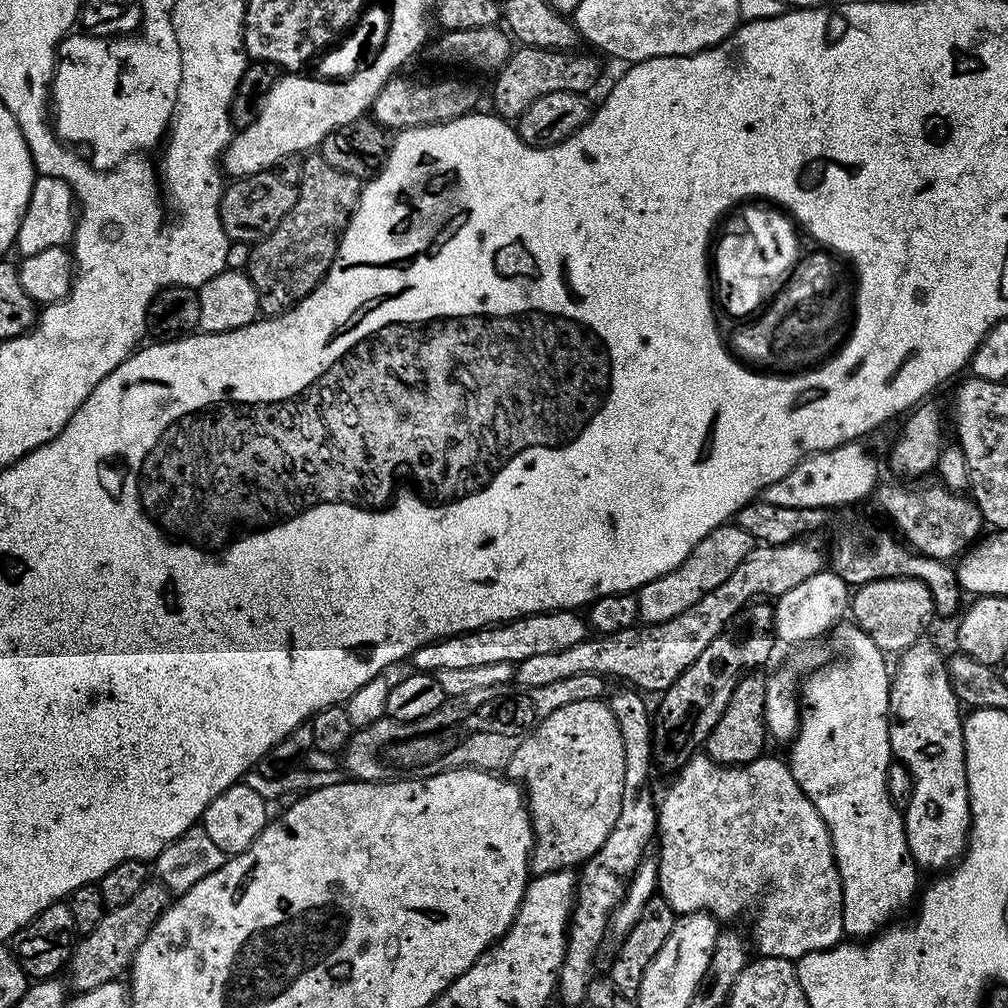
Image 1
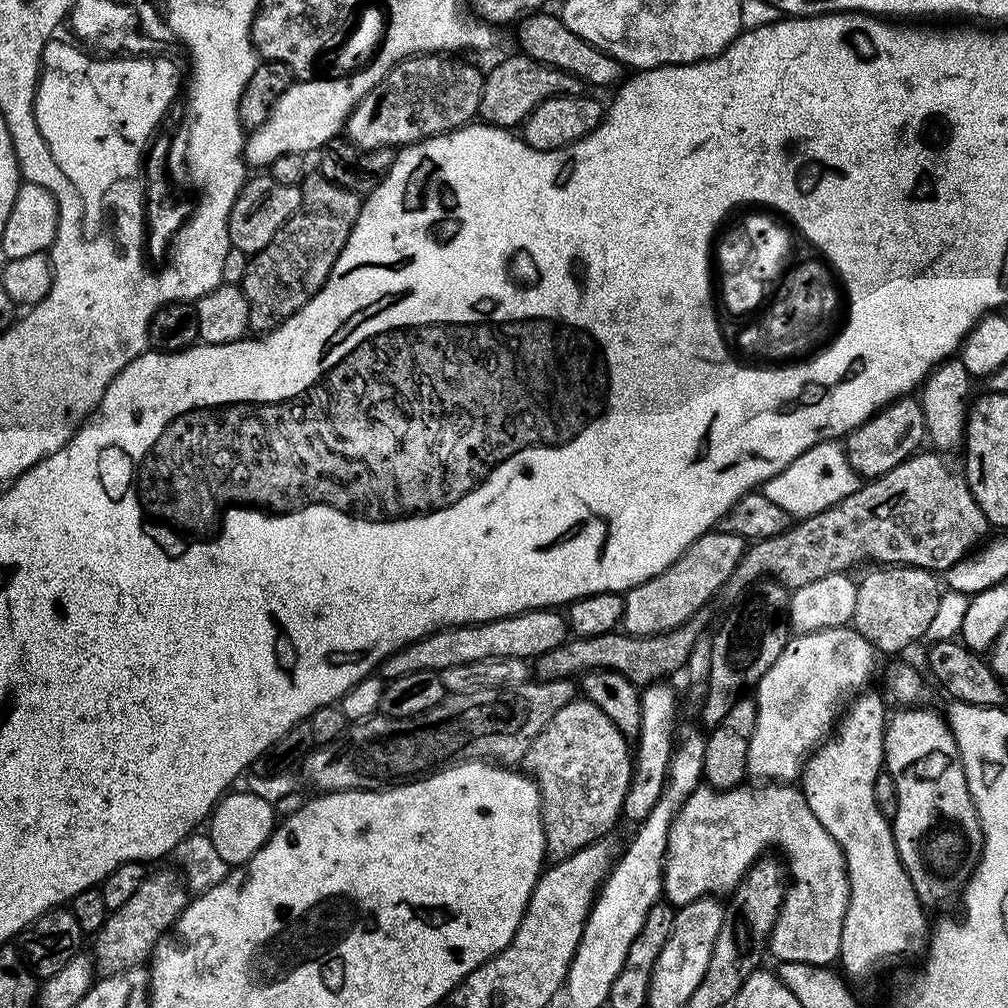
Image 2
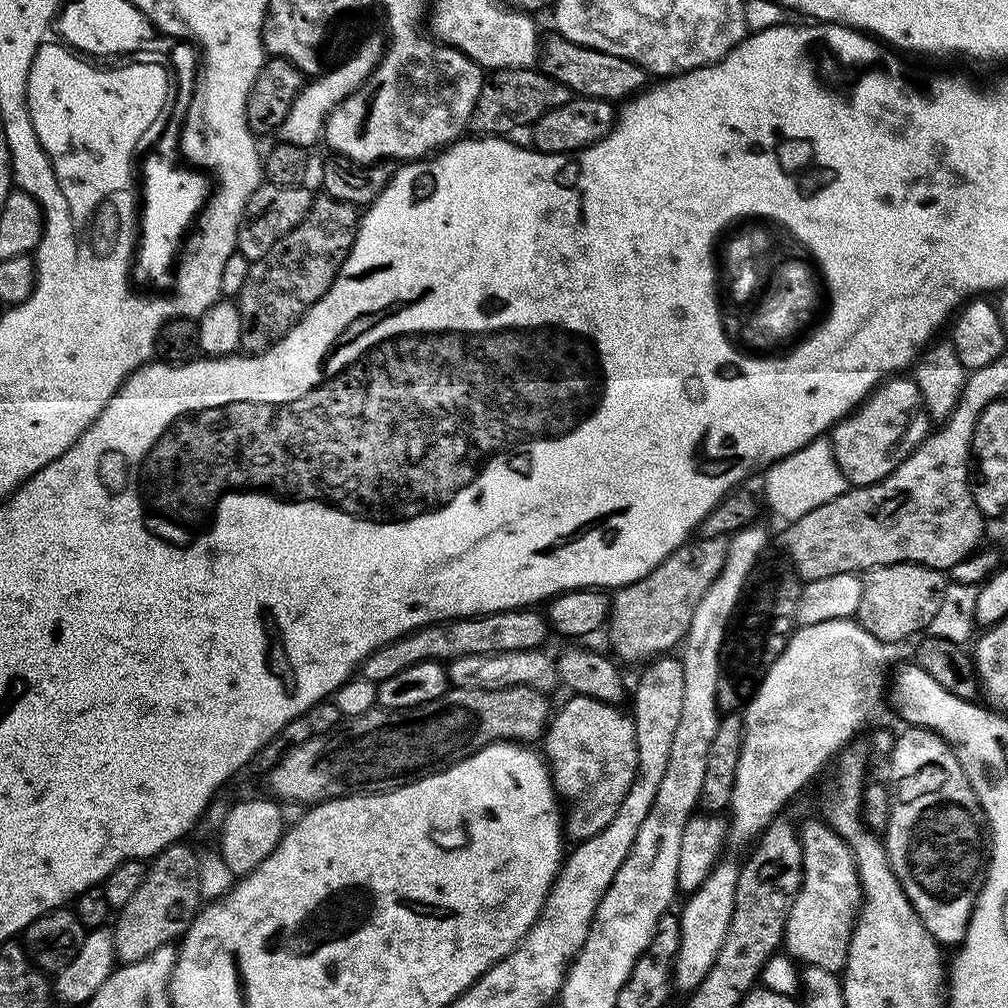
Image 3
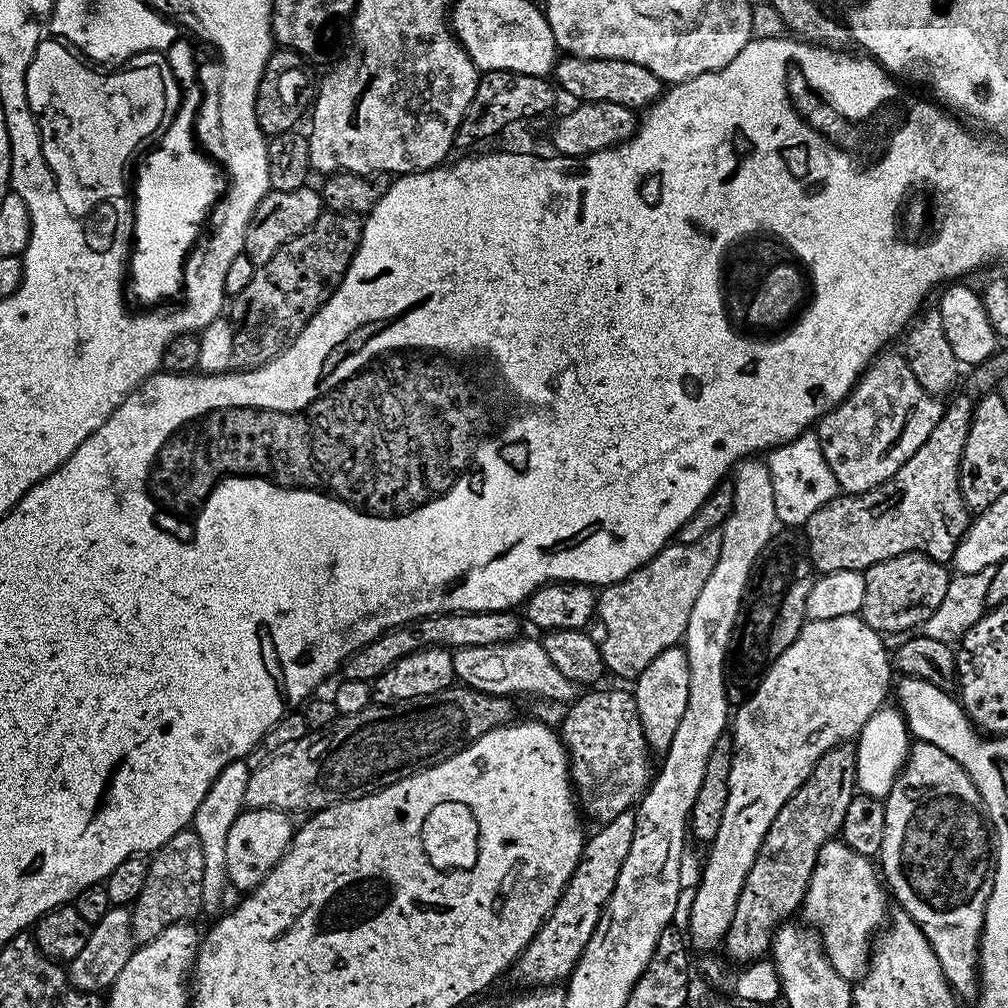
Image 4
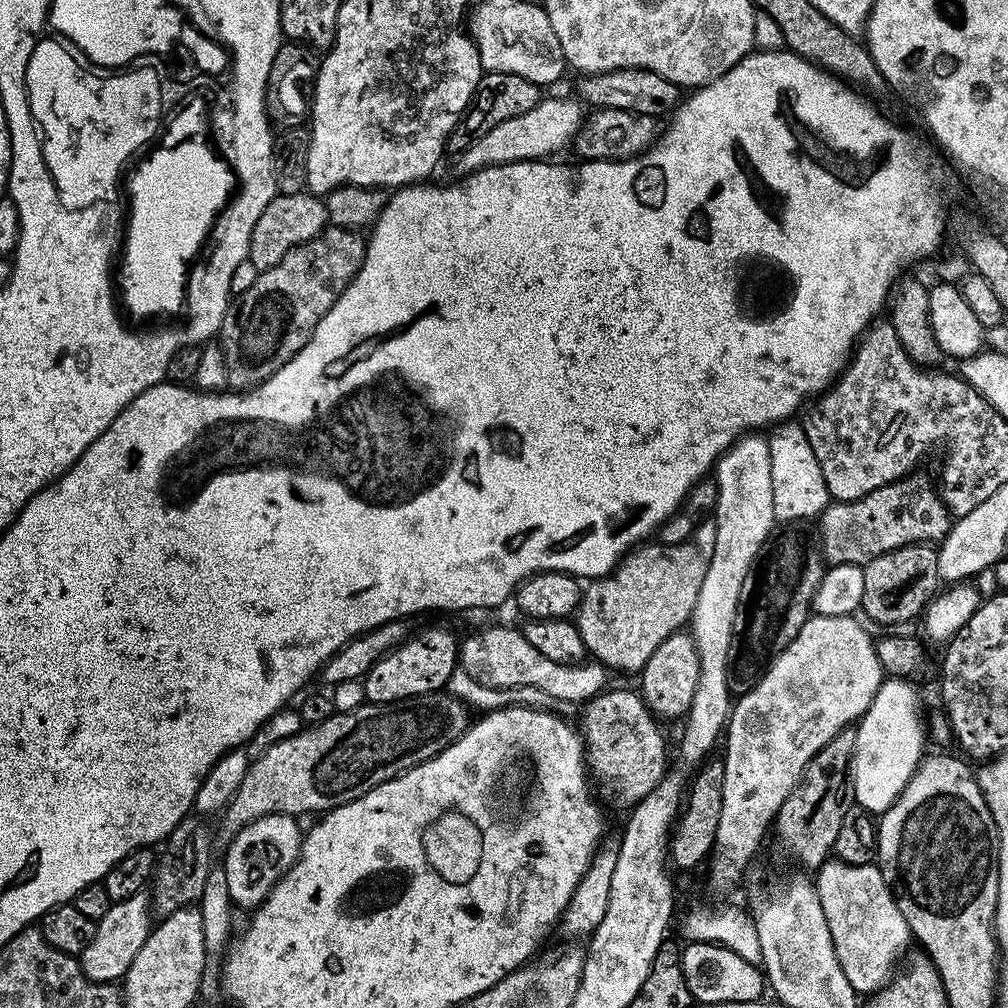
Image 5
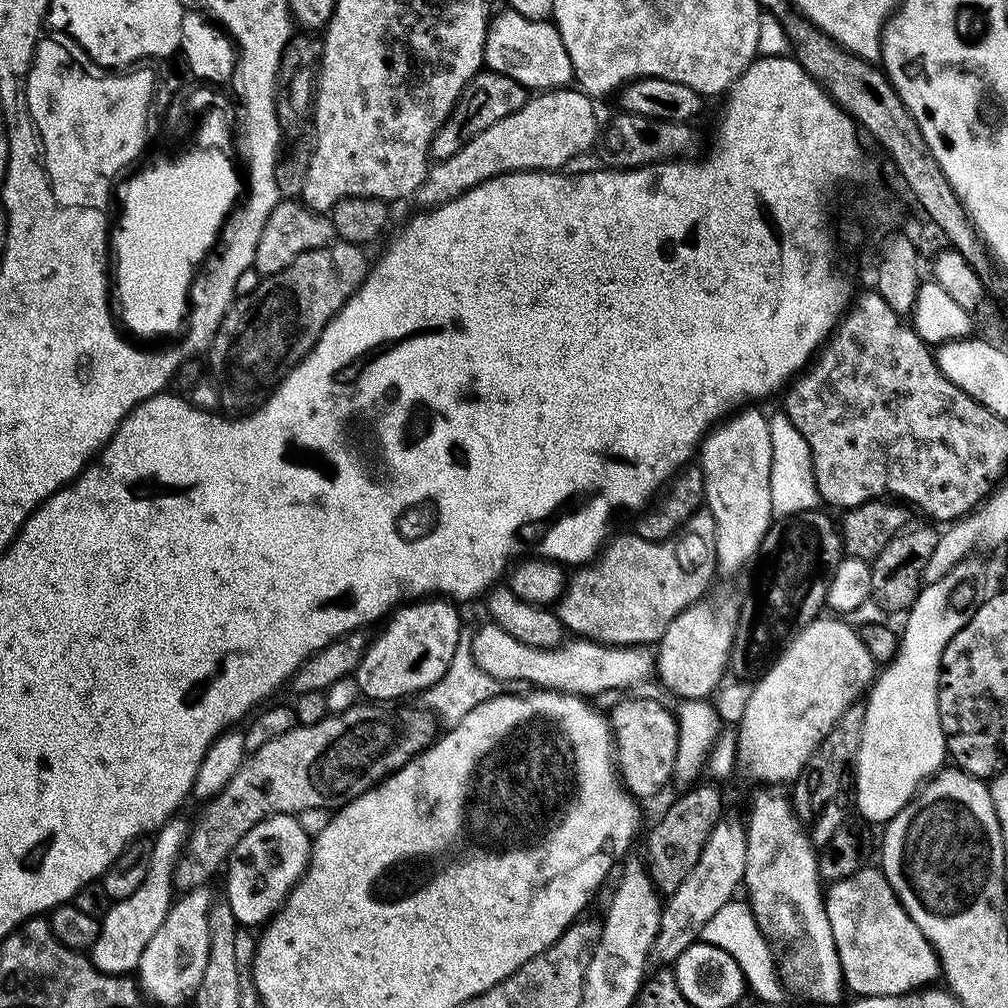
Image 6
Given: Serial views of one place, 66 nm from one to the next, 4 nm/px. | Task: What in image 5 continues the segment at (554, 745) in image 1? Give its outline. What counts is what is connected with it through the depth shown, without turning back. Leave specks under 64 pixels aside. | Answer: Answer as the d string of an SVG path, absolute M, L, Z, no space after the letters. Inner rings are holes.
M612 688L599 692L583 705L584 717L578 723L579 731L582 733L584 747L586 749L586 764L590 769L591 779L600 787L599 799L605 805L613 804L616 808L630 810L635 804L641 804L662 782L662 778L669 771L668 748L664 745L664 732L659 728L657 717L653 716L651 710L644 705L644 697L639 691L628 688Z

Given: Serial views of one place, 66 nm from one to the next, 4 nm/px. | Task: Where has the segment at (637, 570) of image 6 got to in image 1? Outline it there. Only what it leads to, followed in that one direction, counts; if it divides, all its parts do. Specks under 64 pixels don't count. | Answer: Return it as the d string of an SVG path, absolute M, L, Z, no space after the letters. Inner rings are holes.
M725 522L710 530L710 534L706 534L706 538L702 538L702 542L698 542L694 550L690 550L682 566L670 570L670 574L662 574L646 582L635 593L640 607L640 620L657 624L682 614L682 610L694 606L698 598L710 594L714 586L722 586L722 582L726 582L726 578L730 578L730 574L738 570L738 566L744 561L746 554L750 554L753 547L754 539L751 533L740 528L735 522Z

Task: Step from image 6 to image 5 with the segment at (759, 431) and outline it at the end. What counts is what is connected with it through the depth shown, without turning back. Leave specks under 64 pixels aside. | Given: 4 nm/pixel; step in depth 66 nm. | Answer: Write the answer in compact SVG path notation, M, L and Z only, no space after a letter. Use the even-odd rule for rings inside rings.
M745 434L733 442L714 465L714 483L714 558L710 558L710 570L706 570L702 590L698 590L698 602L690 621L690 635L700 659L700 677L694 690L694 702L689 706L688 715L683 721L684 737L680 740L681 758L688 764L696 765L709 755L707 752L715 746L719 736L721 739L728 723L734 703L728 690L728 651L734 630L734 614L738 610L742 582L746 582L746 574L750 574L750 566L758 550L768 543L768 536L777 523L767 439L760 434Z

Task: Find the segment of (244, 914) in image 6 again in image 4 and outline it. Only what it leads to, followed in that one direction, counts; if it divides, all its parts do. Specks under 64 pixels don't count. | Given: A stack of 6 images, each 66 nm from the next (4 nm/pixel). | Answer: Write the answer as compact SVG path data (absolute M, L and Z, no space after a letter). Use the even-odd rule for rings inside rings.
M248 808L234 821L226 839L226 870L229 885L240 894L256 888L292 845L293 817L277 808Z

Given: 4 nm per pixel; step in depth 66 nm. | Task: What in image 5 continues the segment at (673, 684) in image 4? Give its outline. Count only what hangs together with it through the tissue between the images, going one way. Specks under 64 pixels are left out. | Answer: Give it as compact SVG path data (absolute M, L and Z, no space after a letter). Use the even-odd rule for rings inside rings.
M681 630L666 638L666 642L662 642L662 646L658 646L654 654L650 654L646 666L638 673L638 691L644 697L644 705L651 710L653 716L661 721L679 721L687 717L688 708L694 702L694 690L698 686L699 677L700 659L696 653L696 645L691 635Z

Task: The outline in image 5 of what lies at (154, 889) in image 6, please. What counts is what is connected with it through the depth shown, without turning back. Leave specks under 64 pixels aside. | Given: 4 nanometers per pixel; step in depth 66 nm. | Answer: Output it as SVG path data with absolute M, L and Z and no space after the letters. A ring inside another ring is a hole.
M147 891L134 894L134 898L115 901L112 908L106 910L104 917L96 921L94 938L90 938L90 946L86 946L86 950L82 950L78 957L80 969L86 974L86 978L103 984L123 981L138 950L142 950L148 933L154 927L153 916Z

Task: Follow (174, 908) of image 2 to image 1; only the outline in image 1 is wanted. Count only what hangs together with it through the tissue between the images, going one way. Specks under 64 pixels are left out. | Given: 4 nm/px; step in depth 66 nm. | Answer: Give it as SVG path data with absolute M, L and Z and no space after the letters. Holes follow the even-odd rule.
M149 882L126 902L117 908L109 908L104 913L102 922L94 926L94 930L83 933L78 943L72 949L72 959L66 965L67 979L72 979L71 987L76 992L94 990L111 980L120 980L129 971L132 959L136 956L138 946L148 937L148 932L154 926L154 922L164 912L170 903L169 893L163 884Z

